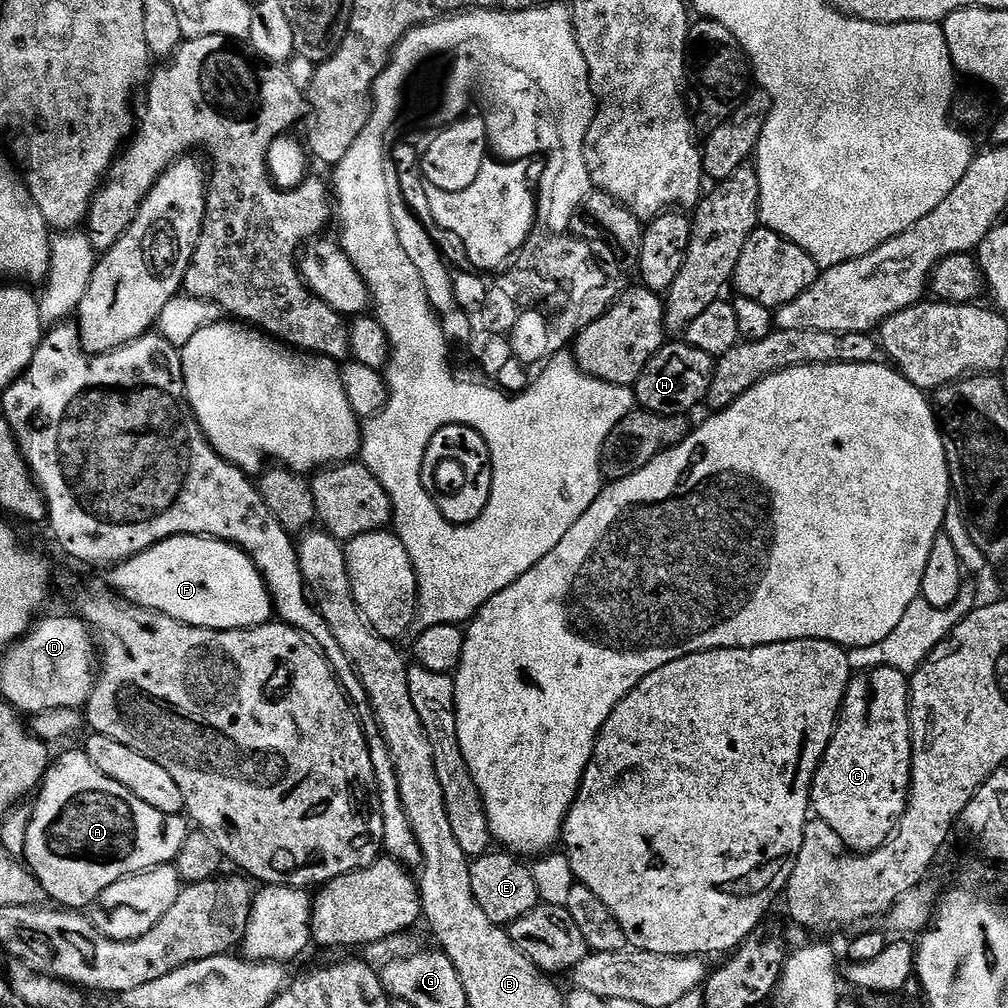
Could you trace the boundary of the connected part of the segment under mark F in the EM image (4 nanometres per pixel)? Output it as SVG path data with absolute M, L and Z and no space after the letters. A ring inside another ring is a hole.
M172 536L153 548L123 560L111 569L115 591L127 603L166 614L192 628L213 628L219 632L239 628L257 628L273 619L274 609L268 588L254 562L241 548L224 540L210 540L207 536Z

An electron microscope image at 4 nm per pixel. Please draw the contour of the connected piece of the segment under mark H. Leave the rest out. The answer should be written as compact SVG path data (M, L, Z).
M687 342L665 343L664 347L658 350L658 354L650 358L646 370L642 370L635 382L637 405L645 412L663 416L682 416L691 413L691 408L703 405L707 401L715 370L716 360L710 354L690 346Z

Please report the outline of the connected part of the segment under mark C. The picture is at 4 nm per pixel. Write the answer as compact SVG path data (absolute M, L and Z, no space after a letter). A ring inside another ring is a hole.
M869 668L866 672L853 675L844 695L844 706L840 710L836 732L832 736L832 741L828 743L828 749L825 750L824 757L820 759L820 765L816 768L816 773L812 779L810 808L815 819L830 826L830 830L834 830L834 834L838 834L838 838L842 838L842 842L850 852L863 854L881 848L887 840L892 839L892 833L900 827L902 814L908 808L908 788L912 784L912 731L908 717L908 682L909 677L905 673L893 668Z

